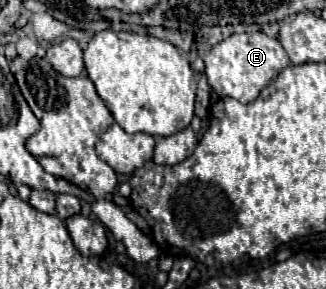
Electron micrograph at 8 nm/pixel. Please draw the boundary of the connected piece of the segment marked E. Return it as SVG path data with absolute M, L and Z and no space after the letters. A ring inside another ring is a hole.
M256 30L256 32L242 32L224 38L216 46L212 46L210 52L206 52L204 64L206 64L208 84L218 96L230 96L240 100L242 104L248 104L258 98L260 90L272 78L276 78L282 68L290 66L290 60L276 38Z

